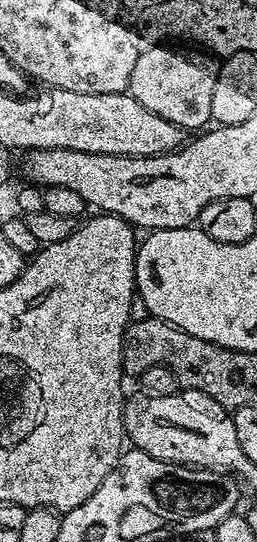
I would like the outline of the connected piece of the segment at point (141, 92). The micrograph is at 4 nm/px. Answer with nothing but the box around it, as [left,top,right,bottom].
[127,44,220,131]

